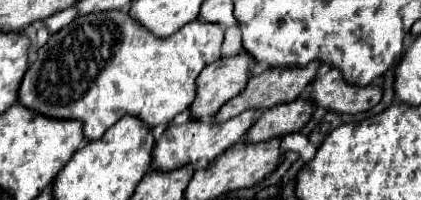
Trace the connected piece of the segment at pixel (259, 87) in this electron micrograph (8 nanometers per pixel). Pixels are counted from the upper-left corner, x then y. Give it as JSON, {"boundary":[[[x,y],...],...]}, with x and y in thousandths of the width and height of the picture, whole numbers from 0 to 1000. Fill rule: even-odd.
{"boundary":[[[729,325],[724,345],[634,345],[634,355],[625,355],[615,385],[591,395],[587,435],[563,485],[553,485],[544,515],[534,515],[520,545],[520,565],[506,585],[511,615],[530,615],[544,585],[568,575],[587,545],[629,555],[629,545],[644,545],[644,535],[658,535],[658,525],[672,525],[672,515],[686,515],[686,505],[705,495],[720,465],[720,445],[734,425],[734,405],[743,405],[753,345],[758,345],[758,325]]]}

